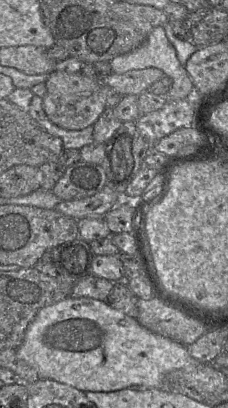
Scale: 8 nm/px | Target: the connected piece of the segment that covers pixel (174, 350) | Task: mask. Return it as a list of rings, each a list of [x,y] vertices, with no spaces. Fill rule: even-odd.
[[[68,296],[67,298],[61,300],[61,301],[55,303],[55,304],[43,307],[38,311],[38,313],[34,317],[33,321],[30,323],[29,327],[26,330],[26,333],[24,335],[22,344],[17,348],[17,356],[21,360],[23,360],[27,364],[29,364],[31,367],[33,367],[37,371],[40,379],[50,379],[50,380],[54,380],[54,381],[57,381],[57,382],[60,382],[60,383],[64,383],[64,384],[70,385],[70,386],[78,389],[78,390],[81,390],[83,392],[112,392],[112,391],[117,391],[117,390],[121,390],[121,389],[127,389],[127,388],[131,388],[131,387],[146,387],[146,388],[161,389],[162,387],[165,387],[165,377],[167,376],[167,374],[169,374],[172,371],[183,369],[183,368],[195,368],[195,367],[198,366],[198,364],[212,364],[212,363],[199,363],[196,359],[194,359],[190,355],[190,353],[188,352],[187,346],[185,346],[185,345],[183,345],[183,344],[181,344],[179,342],[176,342],[174,340],[171,340],[171,339],[169,339],[167,337],[164,337],[164,336],[162,336],[160,334],[157,334],[157,333],[154,333],[154,332],[148,330],[147,328],[143,327],[138,322],[138,320],[136,318],[132,318],[132,317],[126,315],[125,313],[123,313],[122,311],[119,311],[117,309],[114,309],[114,308],[110,307],[104,301],[99,301],[99,300],[96,300],[96,299],[93,299],[93,298],[86,298],[86,297],[73,298],[71,296]]]

